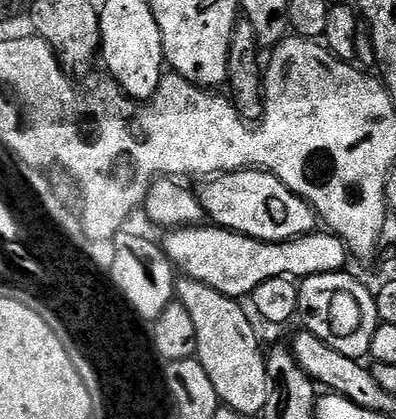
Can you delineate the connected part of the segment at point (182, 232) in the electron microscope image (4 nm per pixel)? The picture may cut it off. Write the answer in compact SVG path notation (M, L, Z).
M193 226L190 228L173 228L171 230L165 231L163 233L164 240L162 239L162 247L164 249L164 255L167 256L169 262L172 264L173 269L177 273L183 274L189 280L197 280L202 282L206 286L210 286L214 290L218 290L223 296L231 296L233 298L244 298L251 297L252 292L258 286L262 286L262 282L270 282L274 278L303 278L306 276L325 276L331 272L342 272L345 271L346 265L344 263L350 260L350 253L343 240L338 236L332 235L331 232L327 230L317 230L314 232L309 232L307 236L299 236L293 240L283 240L281 244L270 244L265 240L254 240L249 236L243 236L240 232L231 232L228 228L221 228L219 226Z

